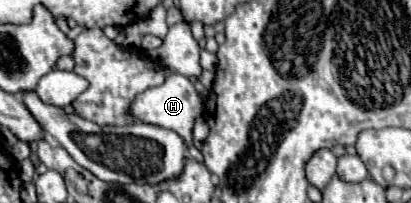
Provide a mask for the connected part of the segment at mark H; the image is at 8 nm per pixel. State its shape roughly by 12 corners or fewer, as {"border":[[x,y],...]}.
{"border":[[171,74],[135,98],[131,114],[183,136],[203,162],[191,132],[203,114],[193,82]]}

